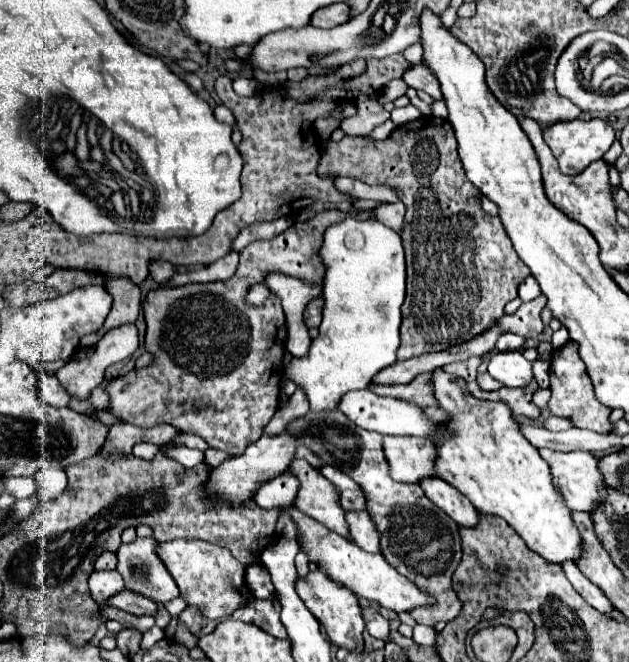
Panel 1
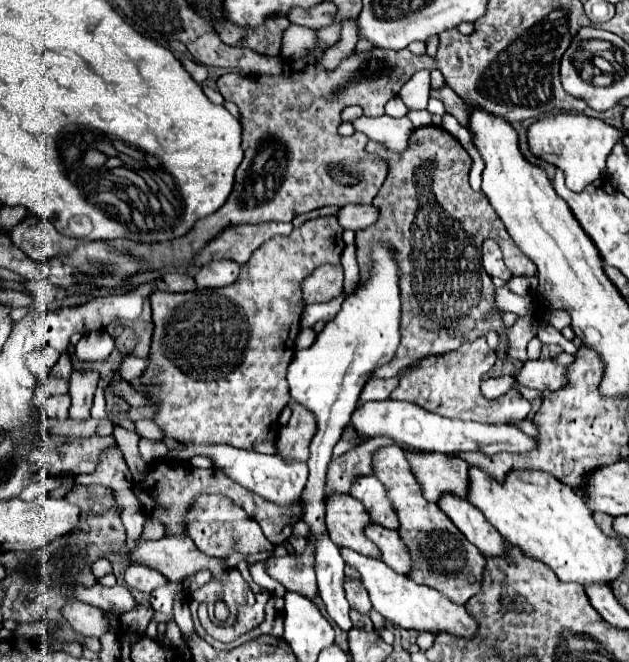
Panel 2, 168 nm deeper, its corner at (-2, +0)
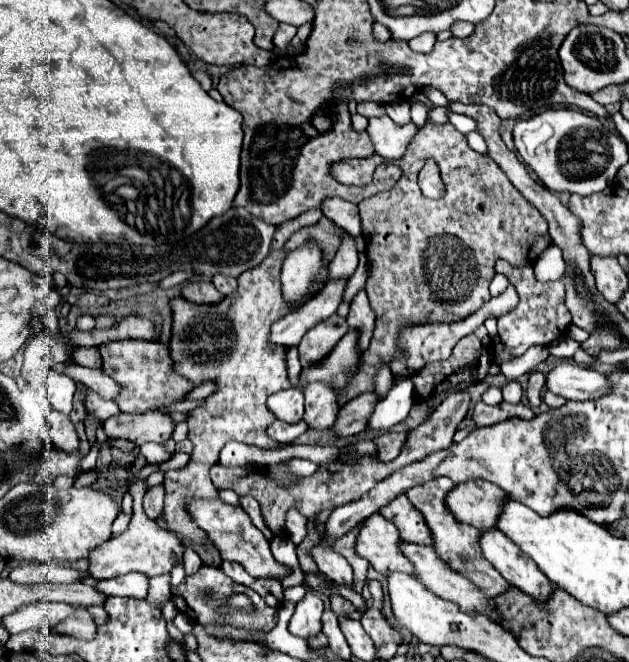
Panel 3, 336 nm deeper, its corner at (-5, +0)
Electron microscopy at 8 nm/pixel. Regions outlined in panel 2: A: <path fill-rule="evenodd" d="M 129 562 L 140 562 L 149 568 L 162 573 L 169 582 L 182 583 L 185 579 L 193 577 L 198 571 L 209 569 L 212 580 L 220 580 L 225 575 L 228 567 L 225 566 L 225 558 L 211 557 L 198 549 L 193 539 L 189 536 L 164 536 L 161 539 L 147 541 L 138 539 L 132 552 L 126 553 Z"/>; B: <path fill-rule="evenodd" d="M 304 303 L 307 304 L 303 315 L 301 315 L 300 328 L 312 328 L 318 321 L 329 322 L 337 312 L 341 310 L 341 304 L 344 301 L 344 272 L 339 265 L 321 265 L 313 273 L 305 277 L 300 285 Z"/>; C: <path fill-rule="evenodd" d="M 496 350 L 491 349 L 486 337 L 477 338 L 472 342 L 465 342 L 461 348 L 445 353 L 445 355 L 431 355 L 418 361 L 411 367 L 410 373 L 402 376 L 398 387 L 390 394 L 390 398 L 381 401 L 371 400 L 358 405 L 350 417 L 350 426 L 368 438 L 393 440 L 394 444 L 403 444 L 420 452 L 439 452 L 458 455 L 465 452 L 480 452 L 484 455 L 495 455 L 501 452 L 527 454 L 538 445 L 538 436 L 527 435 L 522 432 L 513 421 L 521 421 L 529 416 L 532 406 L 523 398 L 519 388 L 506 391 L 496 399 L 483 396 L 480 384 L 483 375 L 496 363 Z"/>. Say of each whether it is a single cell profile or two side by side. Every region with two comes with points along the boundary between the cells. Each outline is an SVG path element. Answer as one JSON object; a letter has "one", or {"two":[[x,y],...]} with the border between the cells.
{"A":"one","B":{"two":[[343,294],[338,294],[330,300],[321,303],[307,304]]},"C":{"two":[[390,398],[410,400],[442,416],[462,420],[475,420],[484,423],[511,422]]}}

